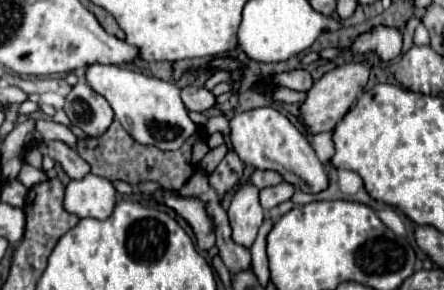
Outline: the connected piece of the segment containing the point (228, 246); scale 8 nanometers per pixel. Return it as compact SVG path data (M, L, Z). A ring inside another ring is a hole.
M208 202L208 212L216 226L216 246L220 250L220 258L226 264L226 268L230 270L230 274L250 270L250 266L252 266L250 250L232 242L228 218L226 218L226 212L220 206L220 202Z

